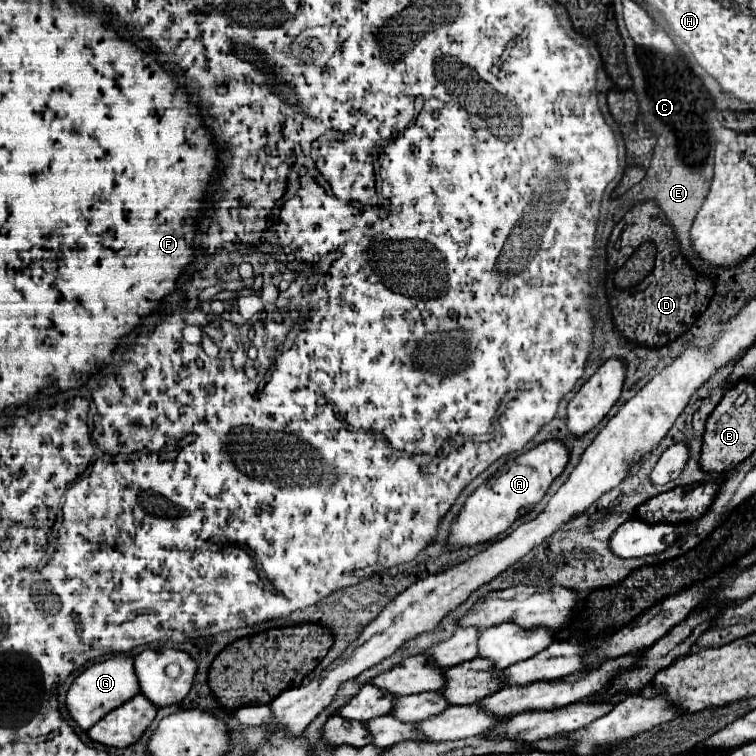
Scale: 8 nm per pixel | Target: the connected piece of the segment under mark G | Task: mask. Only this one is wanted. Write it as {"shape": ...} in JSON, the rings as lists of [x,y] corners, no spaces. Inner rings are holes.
{"shape":[[[112,657],[100,663],[90,665],[82,671],[66,693],[66,709],[70,717],[80,725],[80,729],[90,729],[98,719],[102,719],[108,711],[122,705],[126,699],[138,693],[138,679],[134,675],[134,659],[132,657]]]}

